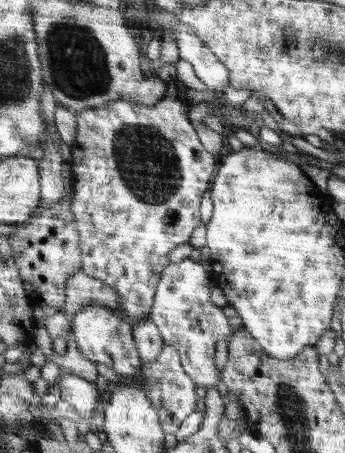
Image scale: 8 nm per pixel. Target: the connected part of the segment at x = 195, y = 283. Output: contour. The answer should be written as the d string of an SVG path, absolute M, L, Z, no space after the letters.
M186 259L181 263L172 263L165 271L162 281L159 283L158 297L155 301L153 314L150 319L154 320L160 327L162 335L168 344L179 349L182 356L182 365L194 382L200 387L214 387L223 380L223 373L216 367L216 347L218 341L231 338L230 318L226 311L218 305L212 303L212 287L210 282L215 282L211 273L206 271L206 267L194 259Z

